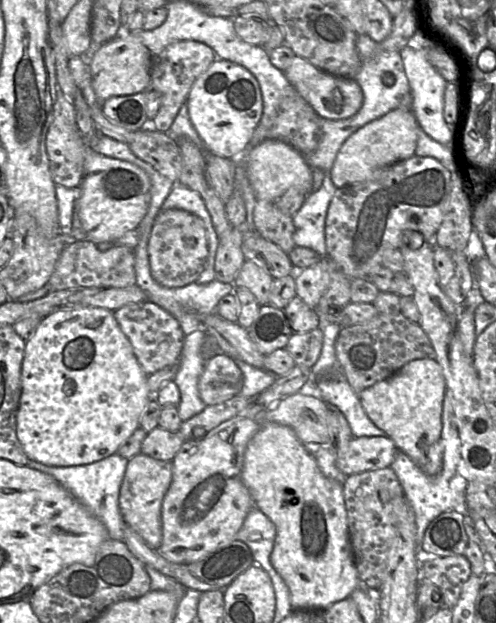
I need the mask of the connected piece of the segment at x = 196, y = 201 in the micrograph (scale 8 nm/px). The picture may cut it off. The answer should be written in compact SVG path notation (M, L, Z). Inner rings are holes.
M174 184L161 207L161 210L168 209L184 210L201 218L207 232L208 251L210 251L212 233L216 232L210 214L201 196L196 191L185 186Z

